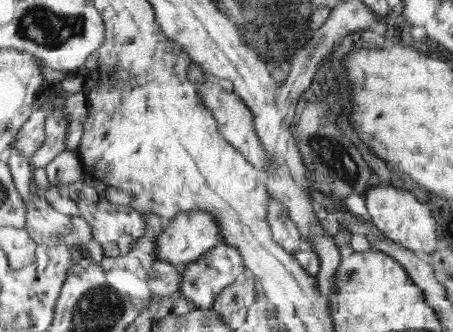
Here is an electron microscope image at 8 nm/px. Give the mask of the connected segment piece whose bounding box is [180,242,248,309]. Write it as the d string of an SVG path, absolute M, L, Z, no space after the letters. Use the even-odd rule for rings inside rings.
M221 242L209 252L202 254L197 261L185 266L180 291L186 299L194 302L197 309L213 309L219 293L235 283L238 278L248 274L247 270L241 252L235 246L224 245Z

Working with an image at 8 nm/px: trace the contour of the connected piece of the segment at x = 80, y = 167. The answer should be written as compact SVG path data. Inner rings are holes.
M63 151L56 156L46 167L45 171L51 185L67 185L85 179L86 170L77 151Z

